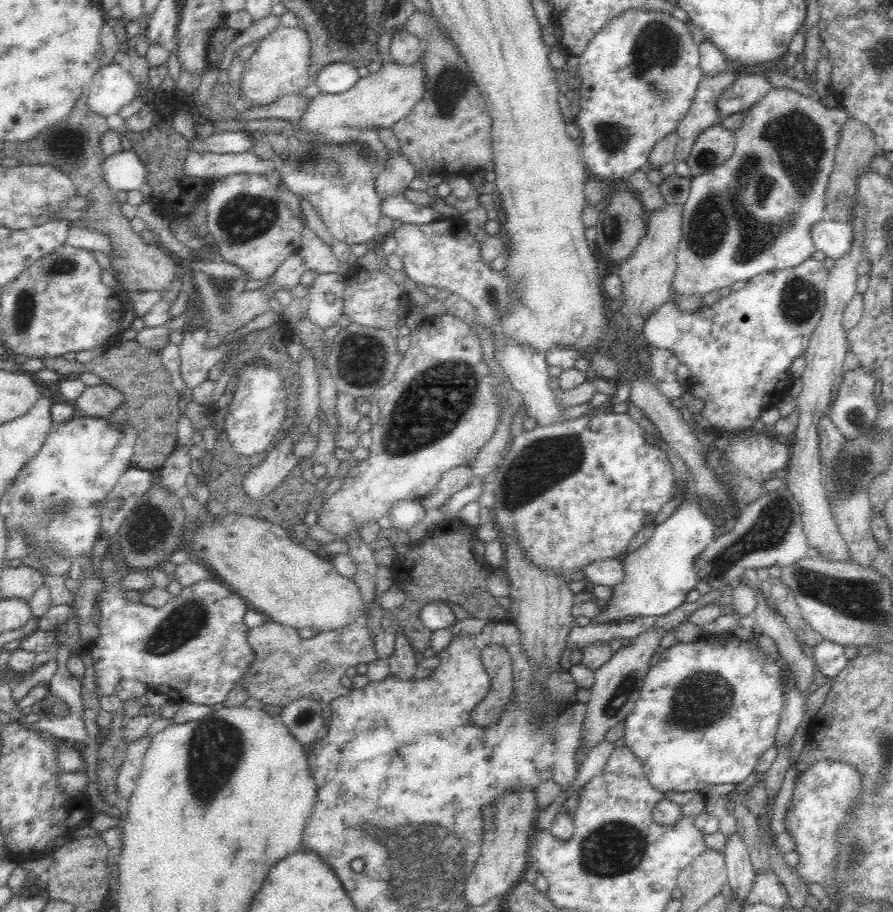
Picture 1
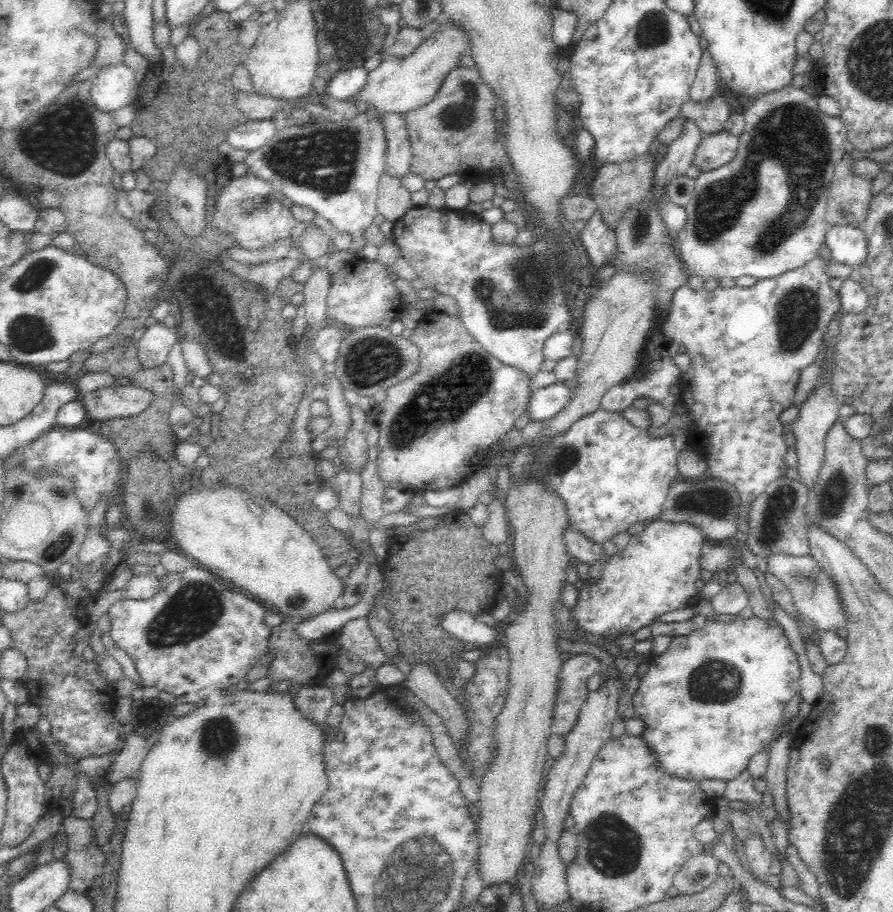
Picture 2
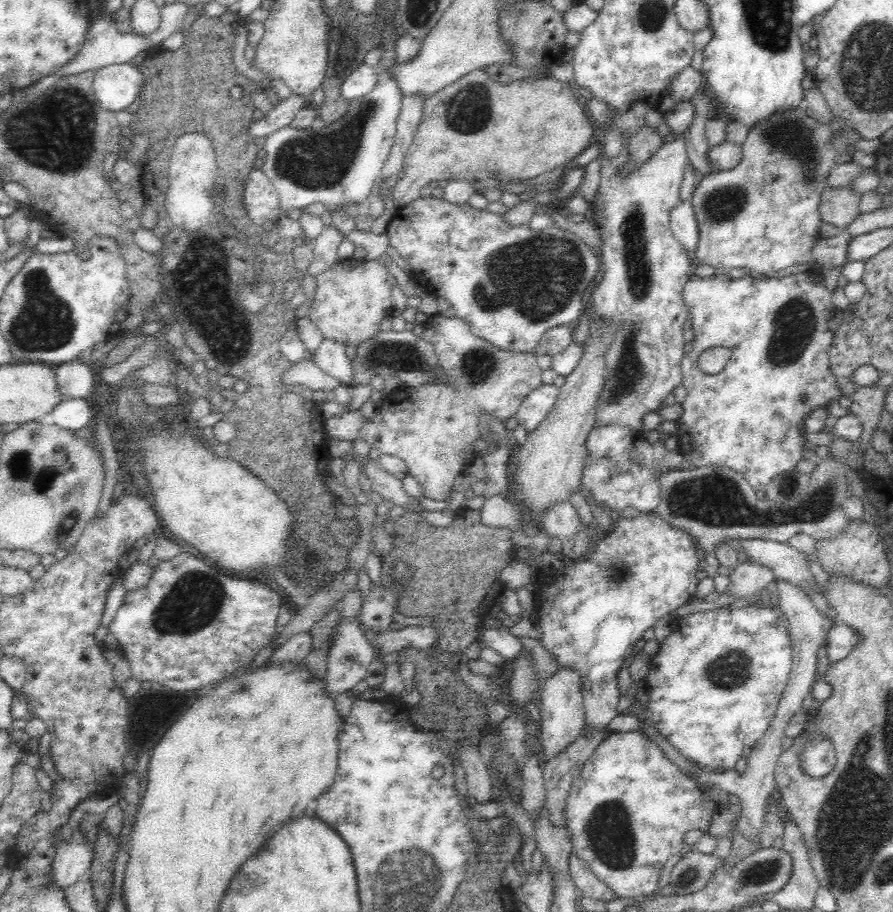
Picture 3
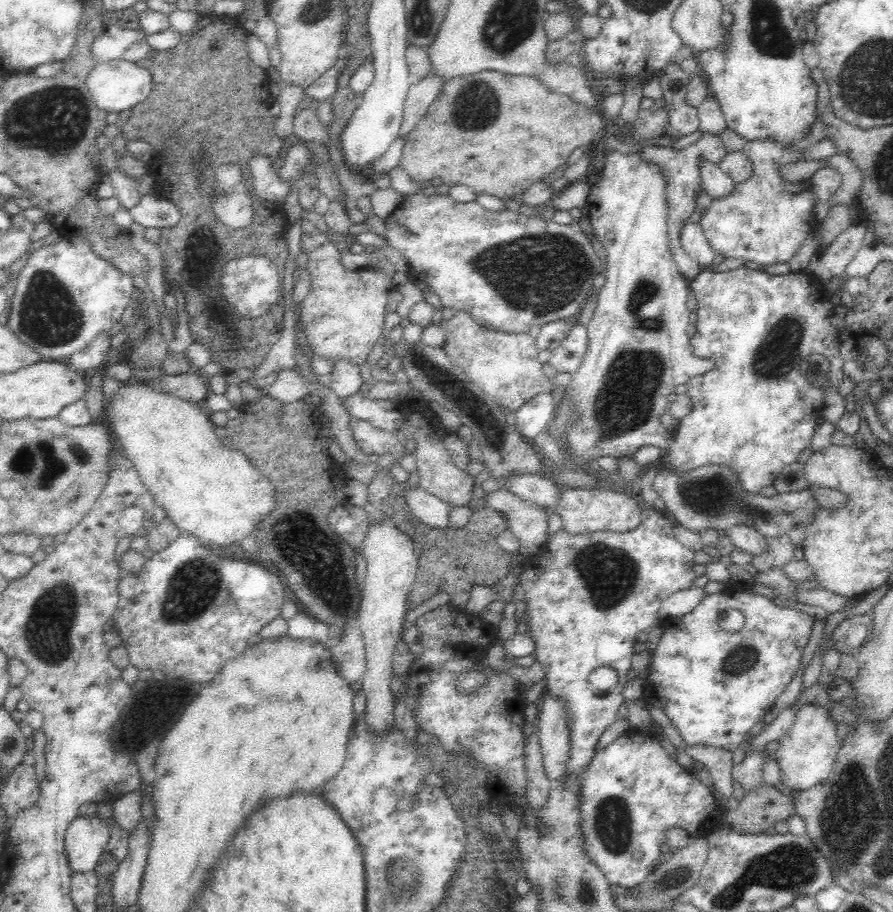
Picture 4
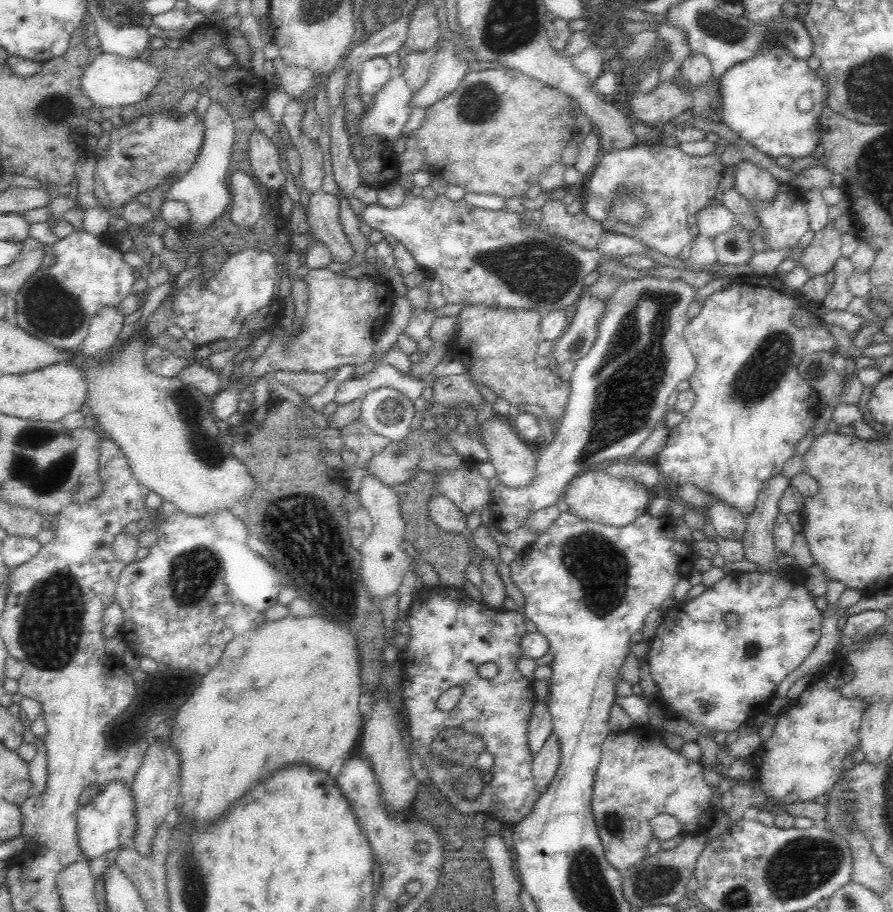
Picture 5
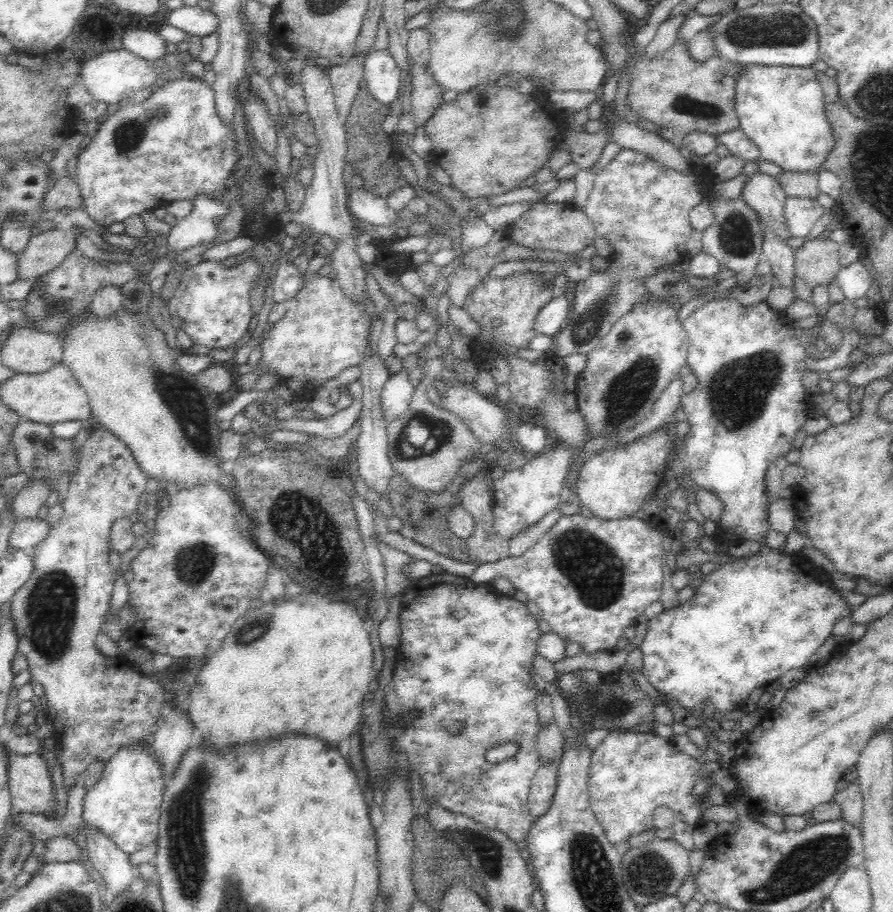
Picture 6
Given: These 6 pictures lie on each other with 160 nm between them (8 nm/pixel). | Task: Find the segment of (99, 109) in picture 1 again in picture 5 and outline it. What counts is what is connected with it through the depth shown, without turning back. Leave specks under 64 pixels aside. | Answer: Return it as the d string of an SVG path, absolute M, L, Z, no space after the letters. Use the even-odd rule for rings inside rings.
M100 51L100 56L96 56L96 60L90 60L90 64L80 77L81 89L93 105L102 110L112 109L113 112L116 112L116 108L120 112L125 106L145 100L160 80L160 74L154 66L140 62L138 59L129 59L102 51Z

